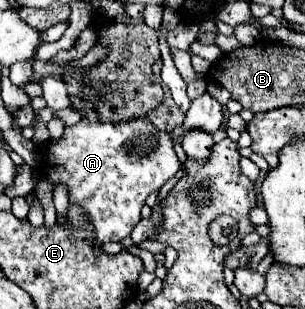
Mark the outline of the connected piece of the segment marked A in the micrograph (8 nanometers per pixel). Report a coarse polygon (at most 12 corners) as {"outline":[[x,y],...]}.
{"outline":[[81,119],[45,149],[99,243],[141,221],[171,179],[173,141],[149,121]]}

